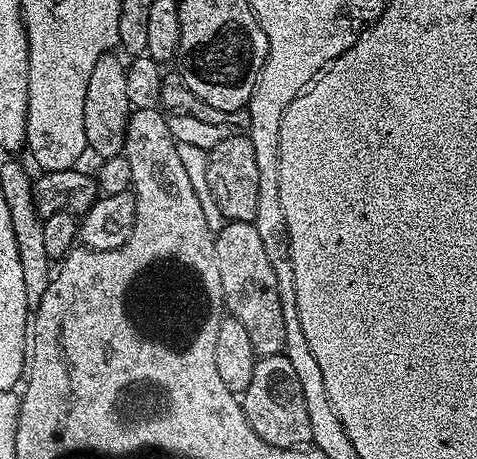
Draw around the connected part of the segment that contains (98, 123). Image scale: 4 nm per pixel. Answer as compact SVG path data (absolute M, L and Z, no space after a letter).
M113 52L98 53L97 60L93 61L93 68L90 68L89 78L86 80L84 102L83 102L83 126L86 131L87 140L91 152L99 155L100 159L109 159L124 153L126 130L129 125L129 118L132 116L133 107L127 95L126 67Z

